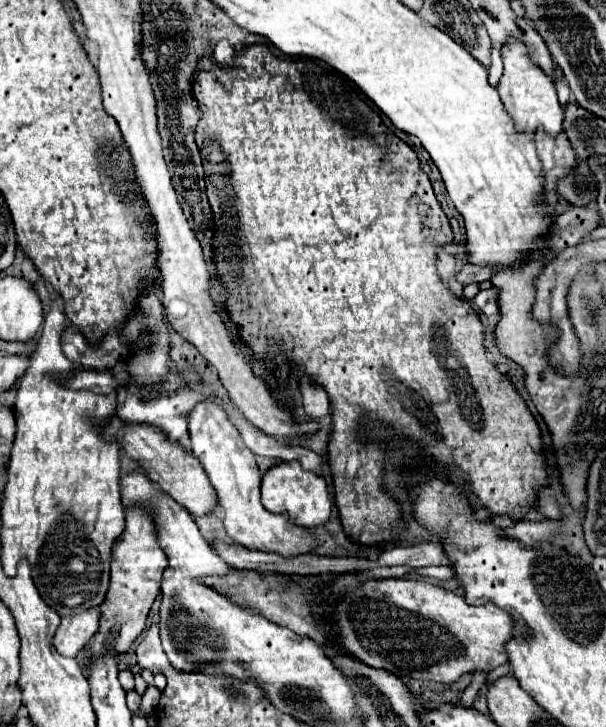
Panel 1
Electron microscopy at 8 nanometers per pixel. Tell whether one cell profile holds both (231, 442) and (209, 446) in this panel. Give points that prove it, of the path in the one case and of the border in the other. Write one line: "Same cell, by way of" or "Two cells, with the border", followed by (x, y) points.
Same cell, by way of (219, 455)

